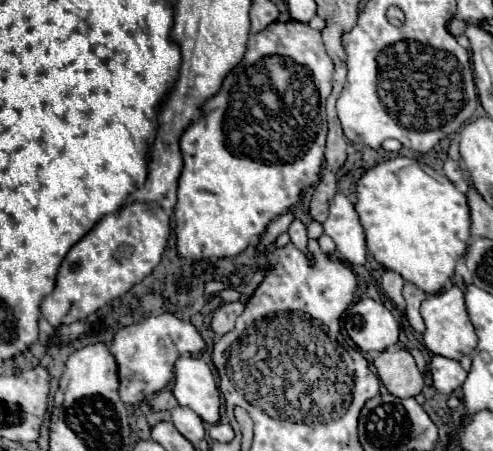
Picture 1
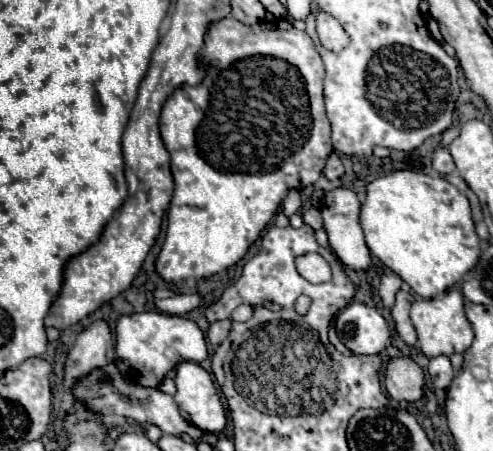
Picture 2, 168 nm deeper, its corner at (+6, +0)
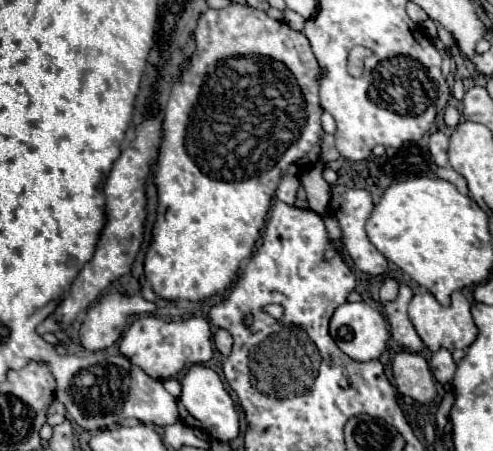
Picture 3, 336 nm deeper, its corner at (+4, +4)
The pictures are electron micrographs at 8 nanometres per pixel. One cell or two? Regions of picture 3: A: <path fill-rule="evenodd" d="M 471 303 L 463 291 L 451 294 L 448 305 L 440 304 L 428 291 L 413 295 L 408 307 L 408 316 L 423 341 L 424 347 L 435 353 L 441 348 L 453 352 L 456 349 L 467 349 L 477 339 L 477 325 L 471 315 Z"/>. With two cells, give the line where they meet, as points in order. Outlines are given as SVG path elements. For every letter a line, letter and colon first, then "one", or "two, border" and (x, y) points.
A: one

